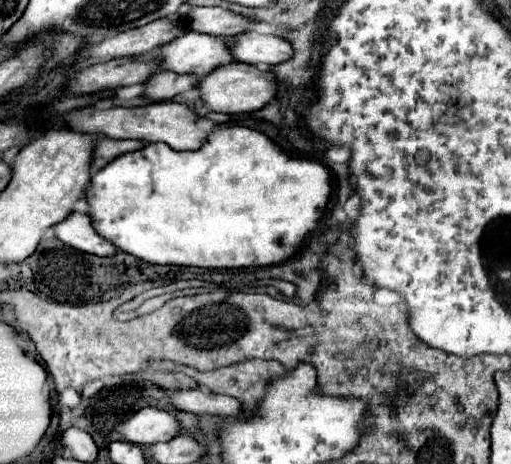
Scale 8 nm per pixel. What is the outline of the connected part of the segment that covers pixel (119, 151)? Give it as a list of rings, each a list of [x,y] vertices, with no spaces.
[[[101,137],[97,143],[95,143],[95,153],[93,153],[93,161],[91,161],[91,171],[99,171],[103,169],[103,165],[111,163],[113,159],[125,155],[125,153],[131,153],[131,151],[137,151],[141,149],[145,143],[141,141],[115,141],[115,139],[109,139],[109,137]]]

